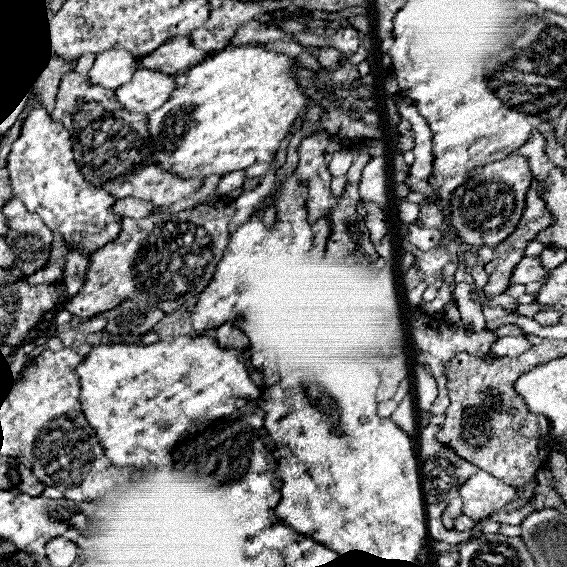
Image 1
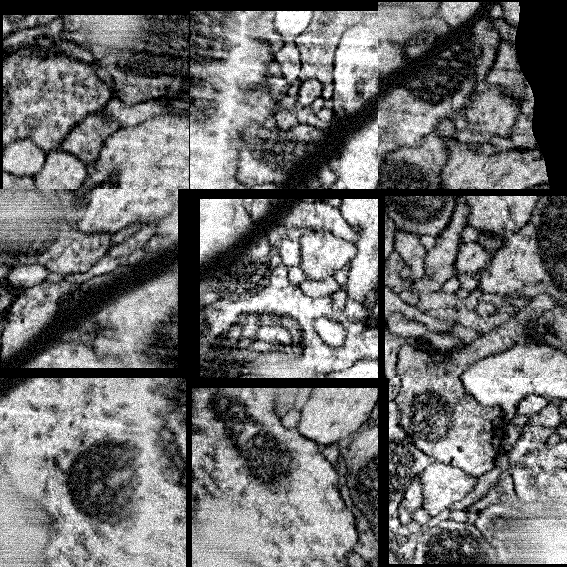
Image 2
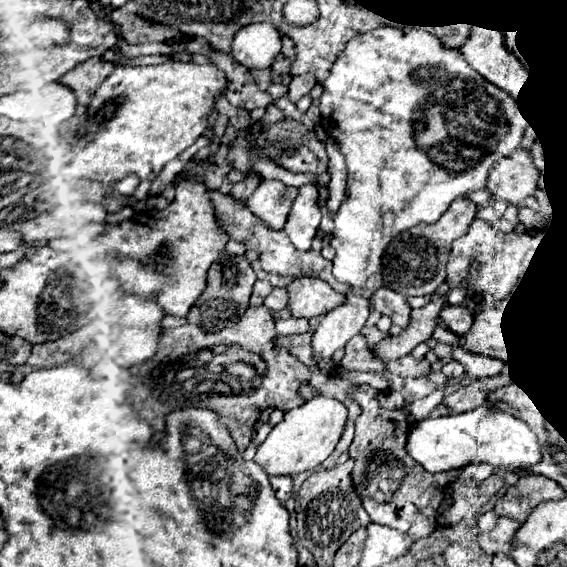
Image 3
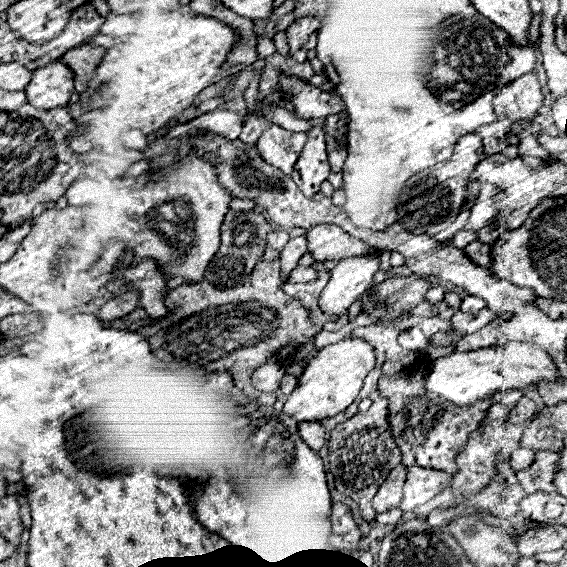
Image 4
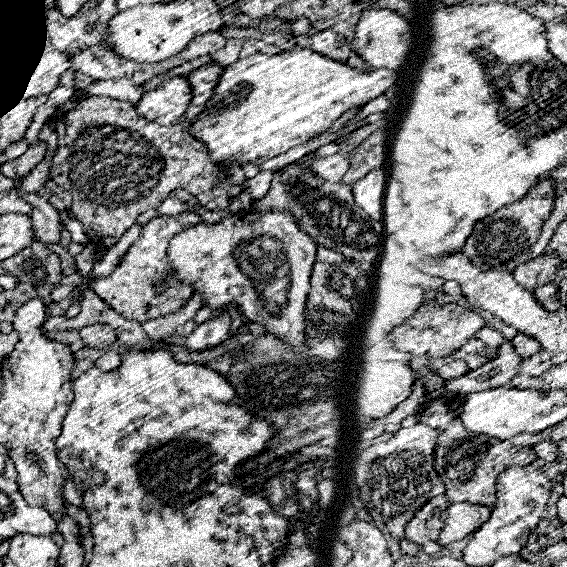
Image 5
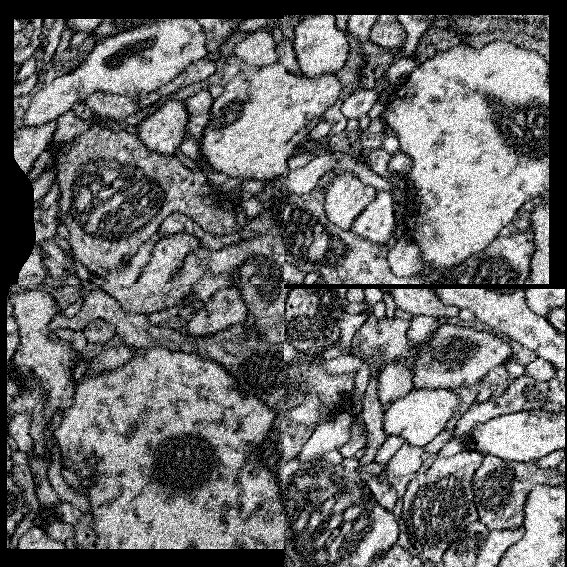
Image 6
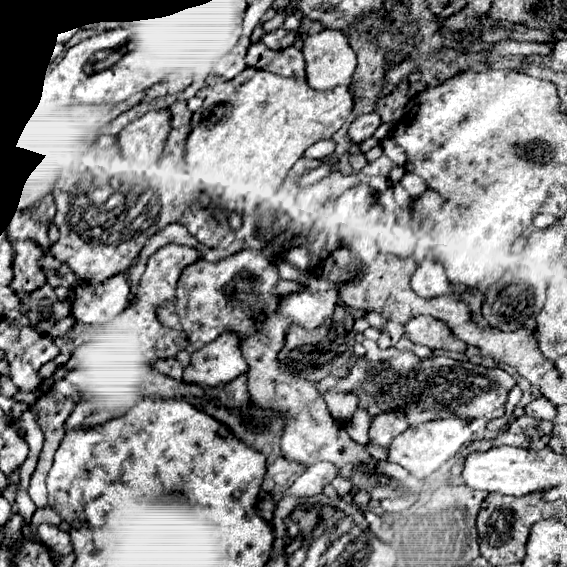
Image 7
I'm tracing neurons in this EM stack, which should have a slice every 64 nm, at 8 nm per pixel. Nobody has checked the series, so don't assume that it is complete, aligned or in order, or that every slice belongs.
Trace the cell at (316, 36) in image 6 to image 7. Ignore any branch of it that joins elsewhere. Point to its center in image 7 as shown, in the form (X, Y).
(330, 61)

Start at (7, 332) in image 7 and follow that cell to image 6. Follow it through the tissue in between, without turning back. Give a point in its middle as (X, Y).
(44, 365)

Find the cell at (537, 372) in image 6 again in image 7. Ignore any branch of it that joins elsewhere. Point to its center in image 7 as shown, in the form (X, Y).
(541, 408)

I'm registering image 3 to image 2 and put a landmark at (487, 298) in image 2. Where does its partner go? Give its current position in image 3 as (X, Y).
(455, 361)

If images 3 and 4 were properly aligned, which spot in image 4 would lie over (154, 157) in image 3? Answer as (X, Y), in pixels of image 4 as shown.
(156, 117)

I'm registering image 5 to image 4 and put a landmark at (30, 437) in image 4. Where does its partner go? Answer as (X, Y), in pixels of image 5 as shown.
(101, 465)

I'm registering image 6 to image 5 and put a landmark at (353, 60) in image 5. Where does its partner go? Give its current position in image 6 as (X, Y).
(293, 73)

